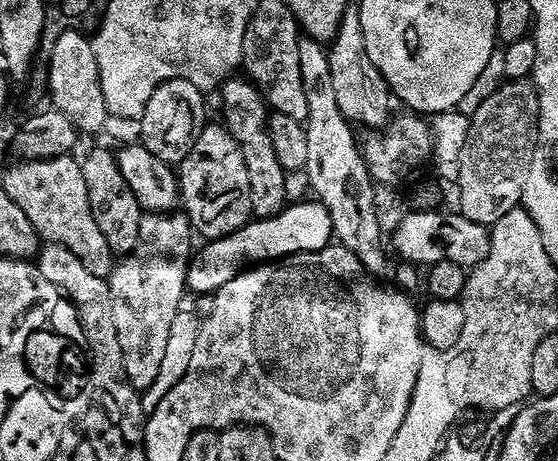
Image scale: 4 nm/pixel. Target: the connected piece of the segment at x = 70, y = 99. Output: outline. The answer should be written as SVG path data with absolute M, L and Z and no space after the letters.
M78 30L60 31L51 48L49 63L49 89L54 107L74 122L80 133L99 132L109 121L105 106L105 90L101 90L101 74L97 66L95 45Z

